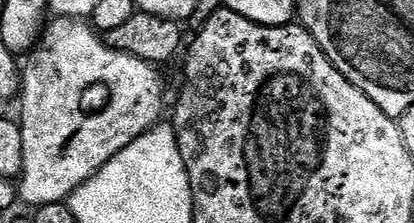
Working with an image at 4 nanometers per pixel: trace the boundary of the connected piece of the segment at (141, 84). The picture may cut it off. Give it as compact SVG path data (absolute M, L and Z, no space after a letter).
M53 16L47 22L36 48L27 54L25 61L28 62L23 62L22 65L20 91L18 94L18 102L20 101L18 124L22 131L22 155L24 156L24 171L19 178L18 188L20 190L20 201L23 204L39 207L41 205L58 205L67 202L68 198L72 196L72 192L82 183L89 181L102 166L110 163L110 159L114 159L114 155L118 155L118 151L122 151L130 143L134 143L134 139L138 139L148 129L161 124L163 117L160 116L164 113L164 81L160 78L161 70L134 55L111 49L102 40L101 34L93 29L87 20L78 17Z

